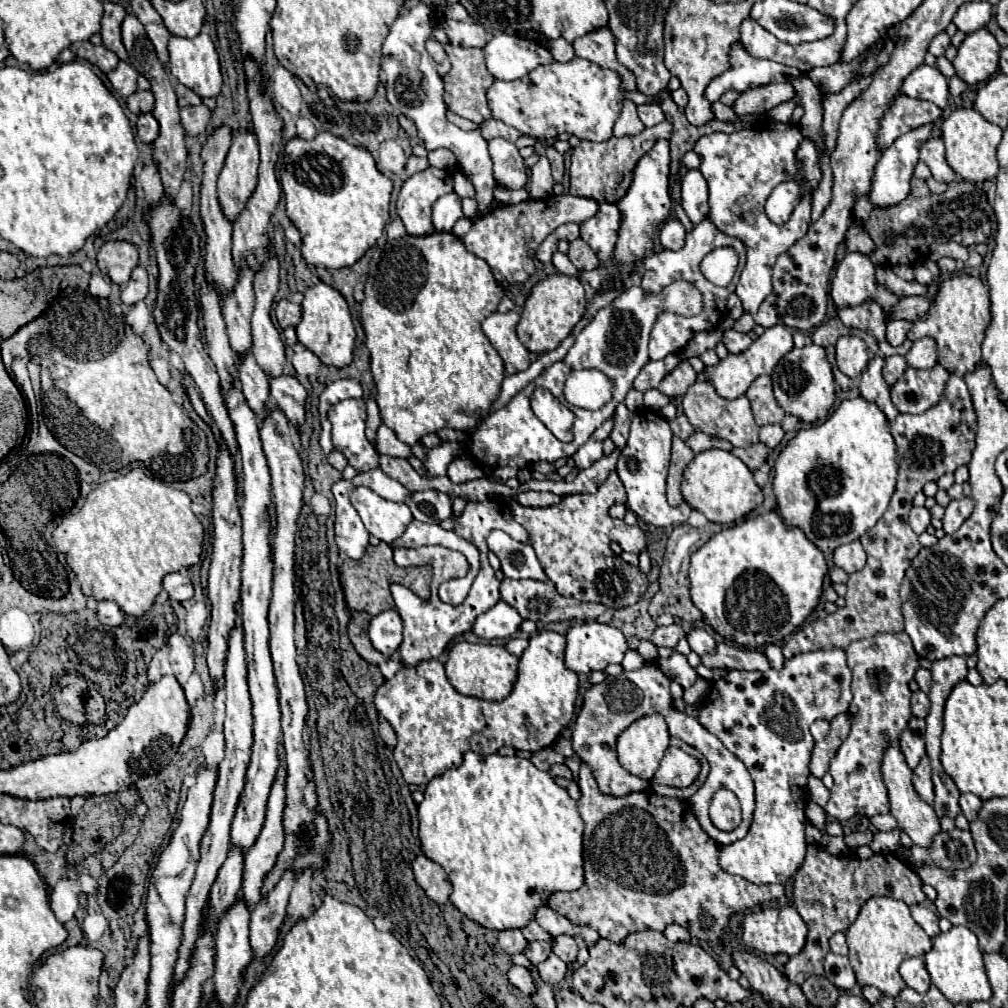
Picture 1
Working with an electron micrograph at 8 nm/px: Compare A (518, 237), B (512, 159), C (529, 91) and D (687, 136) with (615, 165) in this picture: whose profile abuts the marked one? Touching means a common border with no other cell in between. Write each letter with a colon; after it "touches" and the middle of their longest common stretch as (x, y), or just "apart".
A: touches (585, 197)
B: apart
C: touches (595, 141)
D: touches (671, 127)

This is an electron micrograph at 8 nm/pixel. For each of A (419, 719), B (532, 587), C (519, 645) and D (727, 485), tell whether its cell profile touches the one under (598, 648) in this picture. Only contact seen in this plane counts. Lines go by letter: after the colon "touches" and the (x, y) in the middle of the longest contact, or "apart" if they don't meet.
A: touches (564, 656)
B: touches (585, 620)
C: apart
D: apart

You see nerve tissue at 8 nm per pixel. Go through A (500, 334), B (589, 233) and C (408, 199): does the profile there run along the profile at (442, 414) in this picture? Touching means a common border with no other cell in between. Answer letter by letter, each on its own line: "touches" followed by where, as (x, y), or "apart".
A: touches (490, 341)
B: apart
C: touches (419, 235)

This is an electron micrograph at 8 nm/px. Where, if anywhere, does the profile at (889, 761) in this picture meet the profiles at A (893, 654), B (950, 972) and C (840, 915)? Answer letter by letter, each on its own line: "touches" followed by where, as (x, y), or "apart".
A: touches (881, 775)
B: apart
C: apart

